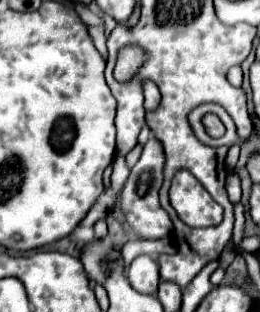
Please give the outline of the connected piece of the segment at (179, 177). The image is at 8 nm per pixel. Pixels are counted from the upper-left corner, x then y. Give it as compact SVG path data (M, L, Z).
M180 170L174 174L172 184L170 184L170 204L178 212L178 218L184 224L188 224L190 228L216 226L223 220L223 208L212 200L212 196L208 192L202 192L202 186L196 182L192 172L188 172L188 170Z

